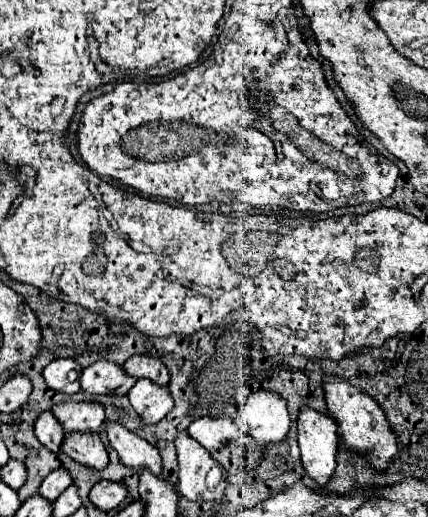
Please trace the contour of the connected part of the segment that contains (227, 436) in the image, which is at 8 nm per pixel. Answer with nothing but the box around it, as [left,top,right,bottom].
[189,417,239,451]

